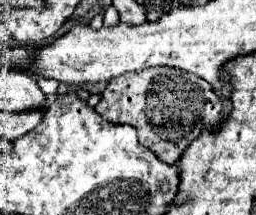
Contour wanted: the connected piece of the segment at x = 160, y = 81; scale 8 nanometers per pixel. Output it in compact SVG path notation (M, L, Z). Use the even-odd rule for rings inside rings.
M167 66L145 68L111 80L95 110L113 124L135 126L139 142L167 164L177 164L191 140L203 130L217 128L223 120L223 102L203 78Z

